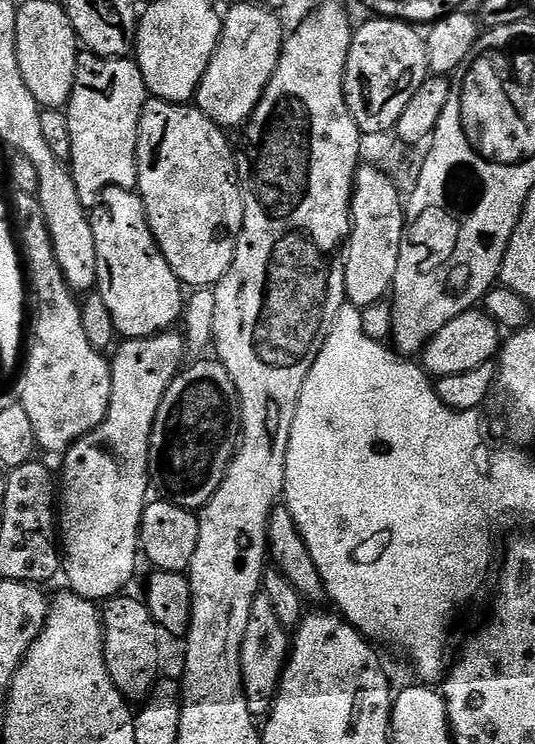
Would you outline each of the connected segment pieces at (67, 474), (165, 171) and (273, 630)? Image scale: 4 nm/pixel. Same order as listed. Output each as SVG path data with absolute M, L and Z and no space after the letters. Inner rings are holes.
M176 330L117 343L110 356L112 389L106 418L94 431L81 440L75 440L71 448L63 453L64 473L58 476L58 536L64 555L62 576L68 579L67 587L82 598L103 602L119 596L127 589L124 587L131 582L136 572L140 519L149 499L148 464L150 468L154 433L158 428L160 410L168 396L168 387L177 383L185 362L185 337L179 331L176 333Z
M152 98L140 115L136 151L138 195L144 201L144 215L170 270L174 270L181 285L192 290L211 289L228 273L244 221L238 160L232 157L232 148L224 136L227 136L225 129L191 103L171 104Z
M261 594L257 596L250 610L246 638L240 647L240 669L244 679L244 693L253 717L264 718L272 711L272 702L276 699L276 691L280 689L280 675L284 673L284 665L287 664L289 655L289 633L284 624L278 622L278 614L274 614L274 606L270 606L270 598Z

